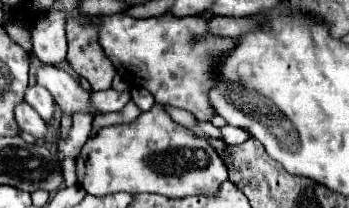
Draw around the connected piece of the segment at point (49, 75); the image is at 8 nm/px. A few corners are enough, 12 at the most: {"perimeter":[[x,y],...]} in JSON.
{"perimeter":[[38,65],[36,83],[64,113],[94,113],[90,93],[66,71]]}

